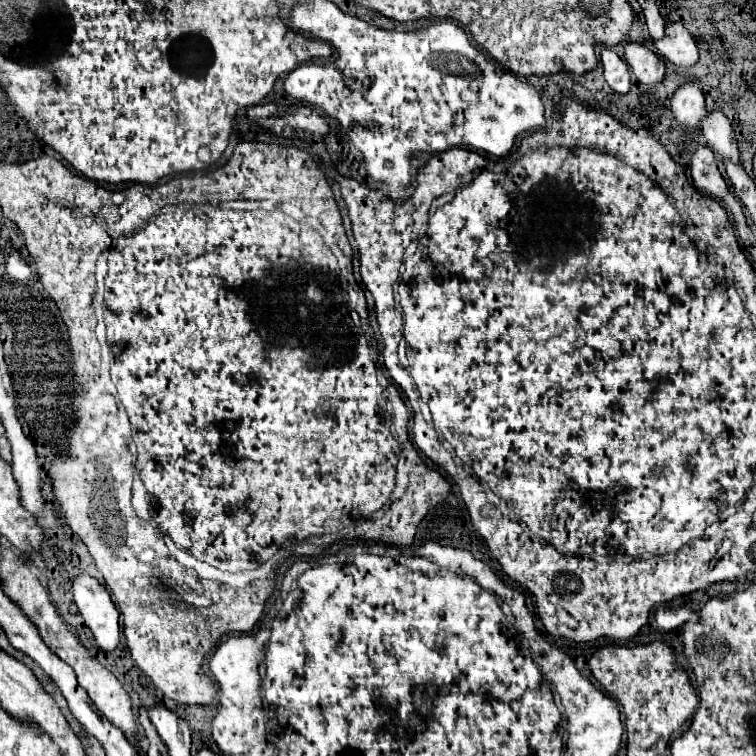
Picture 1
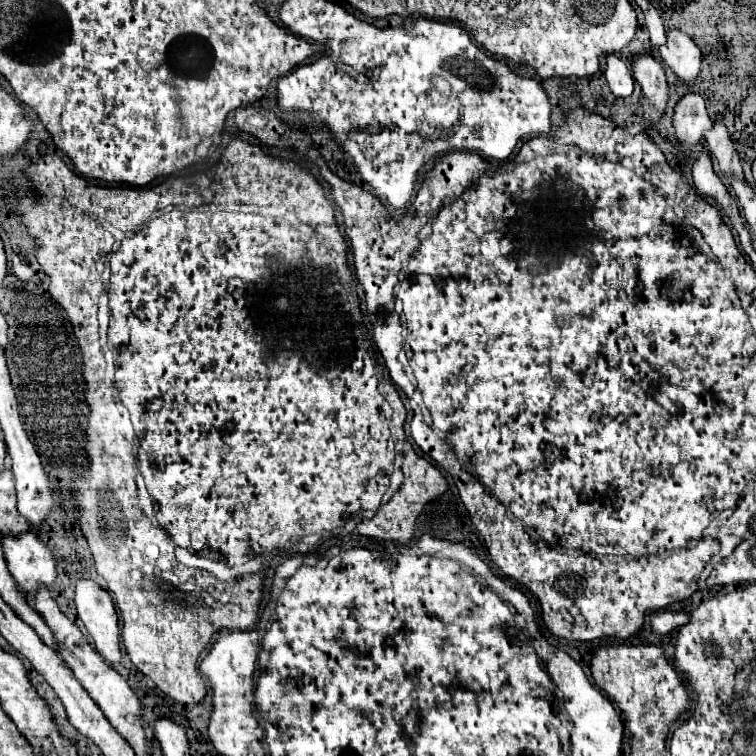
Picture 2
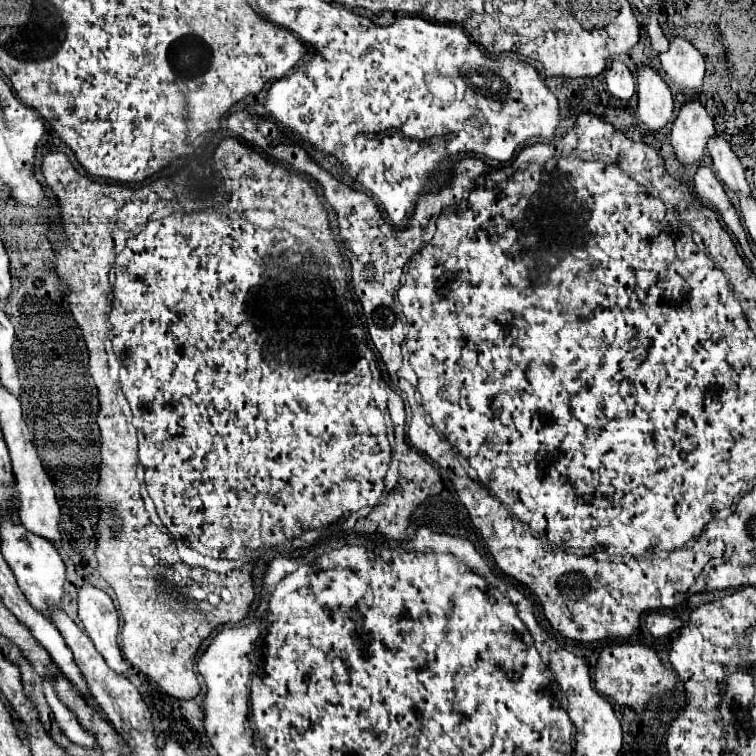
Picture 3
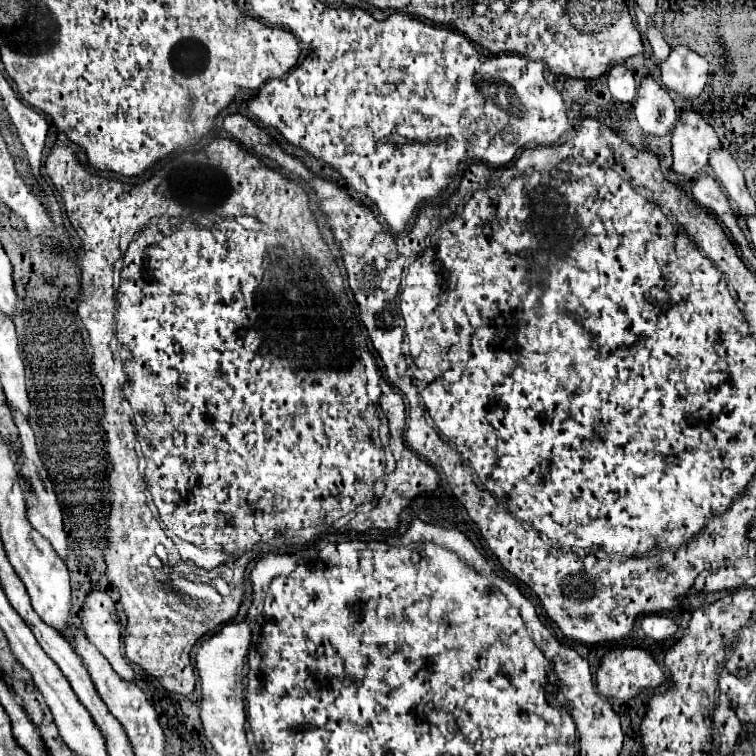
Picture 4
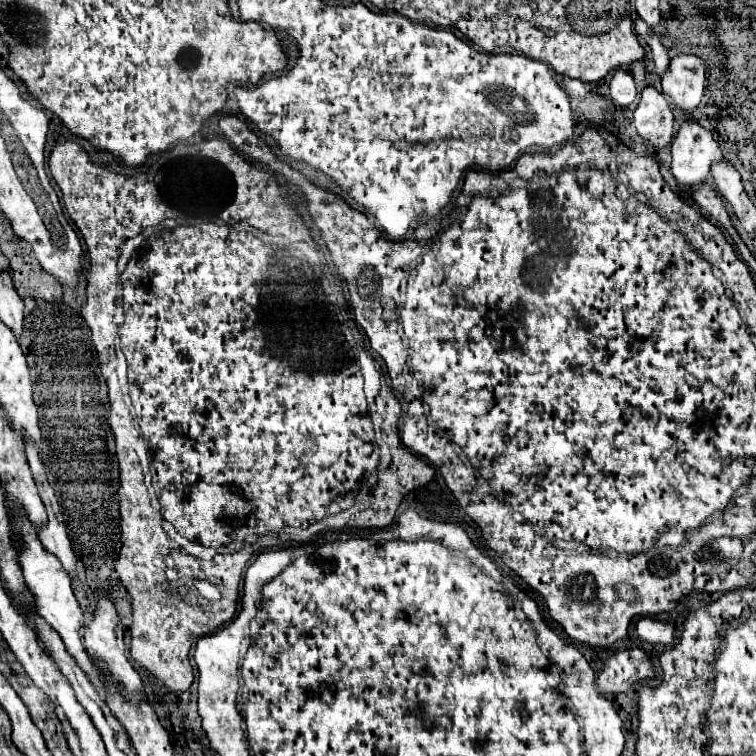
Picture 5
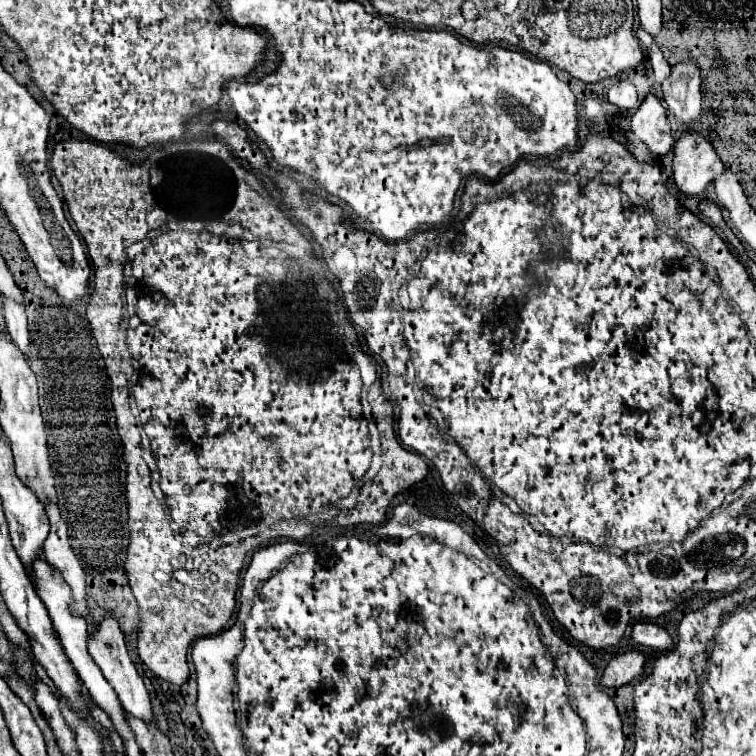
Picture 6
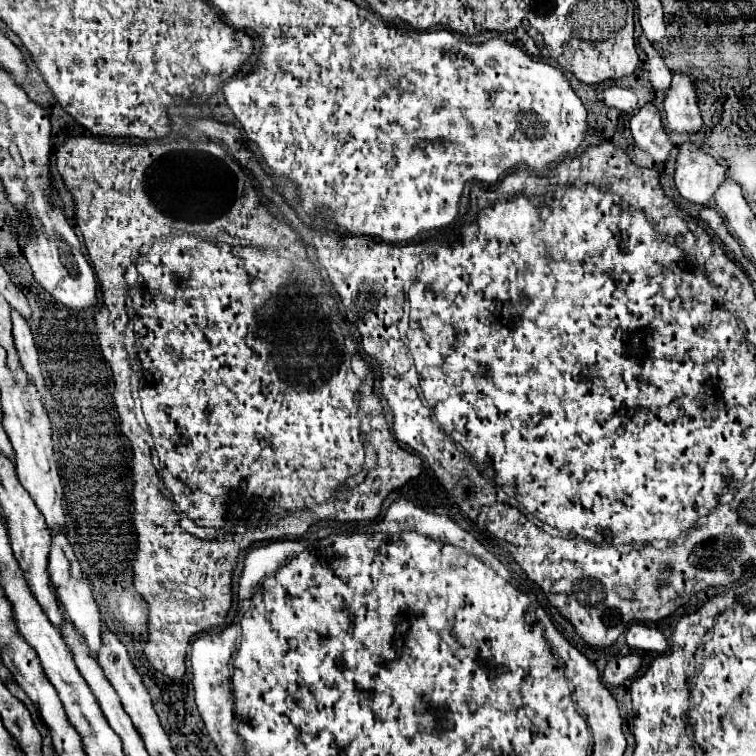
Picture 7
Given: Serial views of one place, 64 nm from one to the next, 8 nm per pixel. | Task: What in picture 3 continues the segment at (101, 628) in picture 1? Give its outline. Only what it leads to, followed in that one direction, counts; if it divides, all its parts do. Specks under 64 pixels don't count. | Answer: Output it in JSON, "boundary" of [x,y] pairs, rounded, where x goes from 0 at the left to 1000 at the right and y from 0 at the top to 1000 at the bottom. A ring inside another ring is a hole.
{"boundary":[[[111,772],[103,780],[103,817],[140,878],[146,878],[153,889],[167,889],[169,876],[161,870],[156,854],[159,825],[148,791],[138,780]]]}

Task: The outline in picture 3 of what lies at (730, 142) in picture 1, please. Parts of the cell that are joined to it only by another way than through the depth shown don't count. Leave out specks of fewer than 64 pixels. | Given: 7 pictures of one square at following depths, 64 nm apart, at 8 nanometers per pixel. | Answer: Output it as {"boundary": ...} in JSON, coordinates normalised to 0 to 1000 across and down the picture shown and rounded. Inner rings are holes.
{"boundary":[[[947,177],[937,185],[937,201],[944,214],[944,225],[950,235],[968,251],[968,254],[992,254],[989,241],[984,235],[984,225],[979,220],[976,206],[968,201],[966,190],[955,177]]]}

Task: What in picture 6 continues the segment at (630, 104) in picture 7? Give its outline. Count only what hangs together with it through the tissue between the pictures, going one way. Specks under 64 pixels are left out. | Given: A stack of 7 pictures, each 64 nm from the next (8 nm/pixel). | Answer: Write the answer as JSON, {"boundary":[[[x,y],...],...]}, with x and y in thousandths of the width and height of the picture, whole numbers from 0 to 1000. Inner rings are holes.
{"boundary":[[[820,106],[820,108],[810,111],[807,119],[804,119],[804,132],[807,132],[807,138],[812,138],[817,143],[825,143],[825,146],[839,143],[841,135],[844,135],[839,111],[831,108],[831,106]]]}

